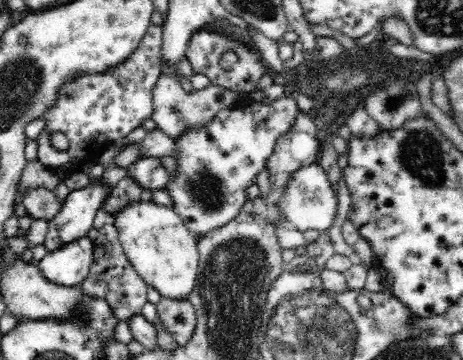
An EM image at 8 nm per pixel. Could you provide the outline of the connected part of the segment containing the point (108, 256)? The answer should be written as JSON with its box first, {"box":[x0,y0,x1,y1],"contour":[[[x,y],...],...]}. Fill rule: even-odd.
{"box":[80,222,147,321],"contour":[[[107,222],[106,225],[98,230],[98,236],[93,240],[94,257],[87,280],[82,282],[80,288],[88,298],[102,298],[110,306],[113,316],[121,321],[141,313],[143,304],[147,302],[147,282],[139,276],[135,267],[130,263],[127,255],[124,253],[118,232],[113,222]]]}

